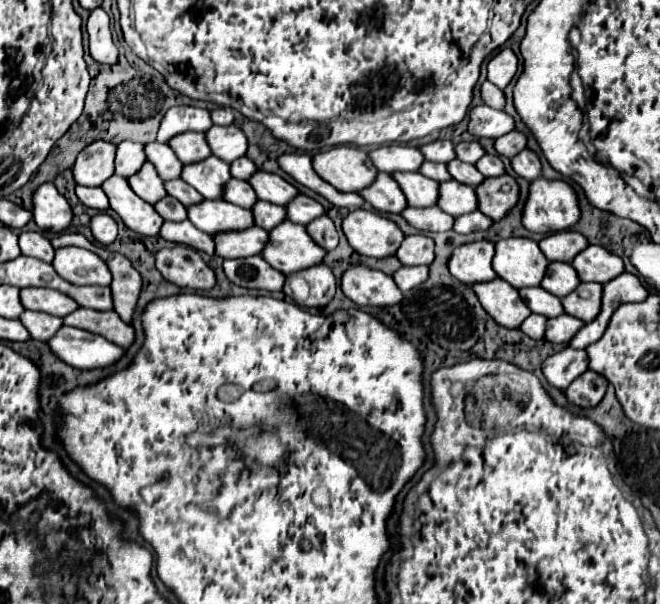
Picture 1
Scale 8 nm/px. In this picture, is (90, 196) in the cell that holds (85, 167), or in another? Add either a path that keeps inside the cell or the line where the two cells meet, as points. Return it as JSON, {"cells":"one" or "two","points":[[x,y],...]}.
{"cells":"two","points":[[77,185],[84,185],[87,187],[101,186]]}

